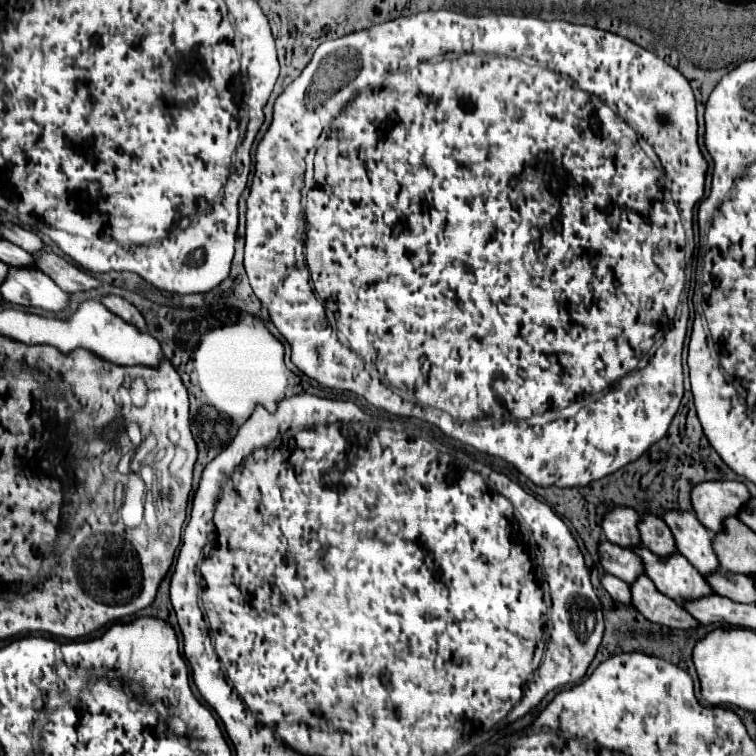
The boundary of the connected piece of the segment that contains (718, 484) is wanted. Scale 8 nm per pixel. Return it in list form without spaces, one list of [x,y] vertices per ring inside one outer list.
[[[704,481],[692,489],[692,511],[706,529],[720,531],[724,517],[736,515],[750,499],[740,481]]]

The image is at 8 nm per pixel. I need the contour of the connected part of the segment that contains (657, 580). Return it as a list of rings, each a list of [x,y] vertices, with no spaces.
[[[634,547],[632,551],[642,559],[644,573],[652,579],[658,591],[668,595],[670,599],[680,603],[682,599],[696,599],[712,593],[702,573],[698,573],[680,553],[660,557],[646,547]]]

